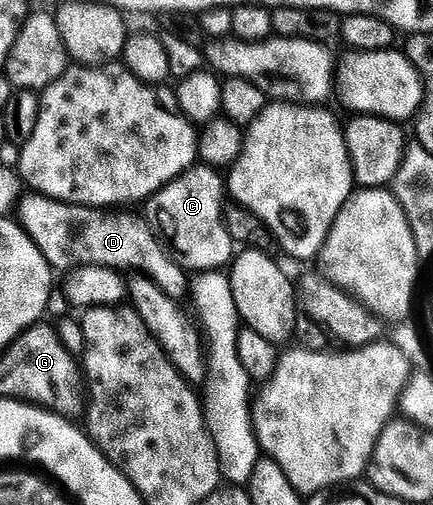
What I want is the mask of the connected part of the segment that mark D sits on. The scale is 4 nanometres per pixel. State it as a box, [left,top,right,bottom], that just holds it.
[19,194,191,298]

